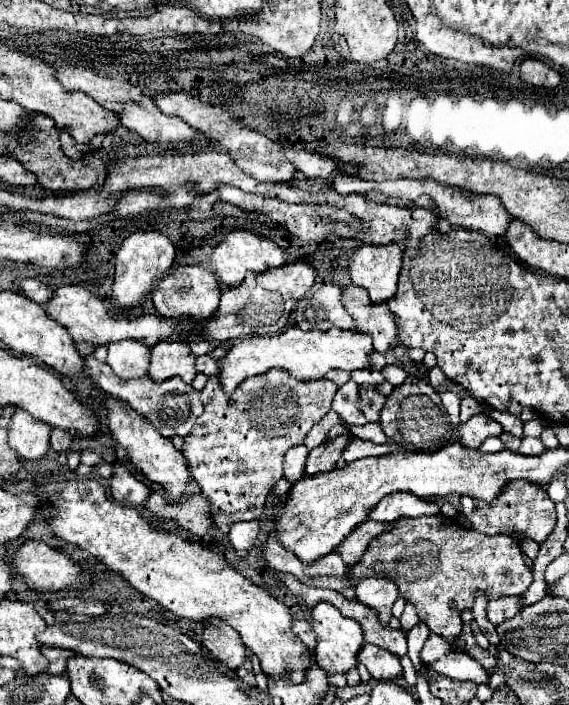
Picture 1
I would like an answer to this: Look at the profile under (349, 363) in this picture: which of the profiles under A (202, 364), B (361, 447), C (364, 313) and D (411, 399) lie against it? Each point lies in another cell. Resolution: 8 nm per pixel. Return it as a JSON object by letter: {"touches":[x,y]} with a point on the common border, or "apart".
{"A":{"touches":[218,366]},"B":"apart","C":{"touches":[369,335]},"D":"apart"}

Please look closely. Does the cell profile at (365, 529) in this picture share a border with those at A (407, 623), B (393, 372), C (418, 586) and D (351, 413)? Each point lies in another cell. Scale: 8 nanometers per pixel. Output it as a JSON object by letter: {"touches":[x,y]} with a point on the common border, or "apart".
{"A":"apart","B":"apart","C":{"touches":[367,545]},"D":"apart"}

